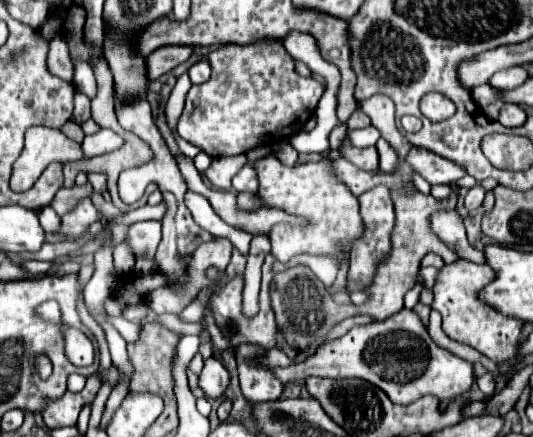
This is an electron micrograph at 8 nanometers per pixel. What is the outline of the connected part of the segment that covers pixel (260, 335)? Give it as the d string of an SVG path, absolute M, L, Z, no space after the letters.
M272 255L266 257L261 269L260 313L254 319L246 319L242 315L242 279L240 277L232 279L218 295L210 297L212 317L216 319L220 331L224 333L224 337L230 341L232 347L238 347L242 343L256 343L256 345L264 345L264 347L274 347L276 345L276 341L274 341L274 337L276 337L276 321L270 304L270 283L272 283L274 275L278 275L284 269L286 269L286 265L278 263Z

